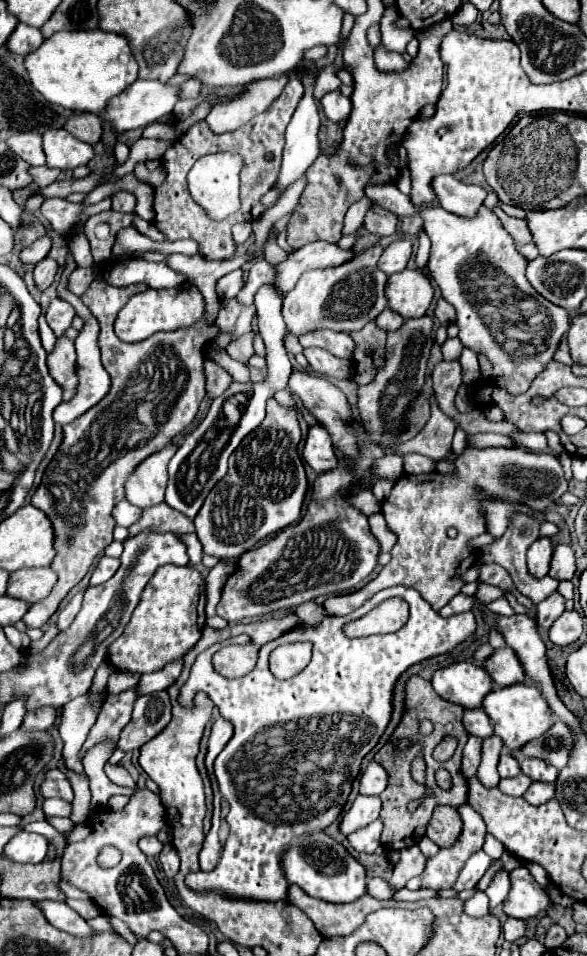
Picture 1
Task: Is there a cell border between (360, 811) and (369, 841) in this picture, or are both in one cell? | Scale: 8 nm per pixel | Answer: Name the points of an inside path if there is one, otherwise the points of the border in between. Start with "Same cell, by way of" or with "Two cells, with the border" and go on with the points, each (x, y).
Two cells, with the border (347, 836), (380, 818)

